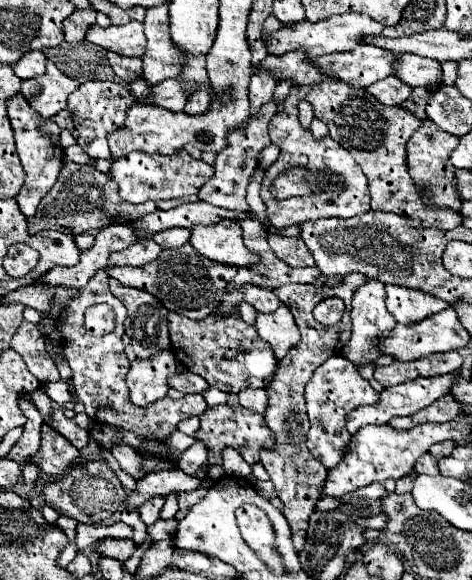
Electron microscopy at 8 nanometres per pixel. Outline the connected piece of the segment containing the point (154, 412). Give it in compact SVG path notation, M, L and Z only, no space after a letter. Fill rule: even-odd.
M105 271L97 273L81 289L81 295L69 303L69 315L65 319L65 329L63 329L63 337L65 337L63 347L65 347L65 357L69 361L69 367L73 369L71 377L73 377L73 383L75 383L77 399L85 405L85 413L89 415L91 421L103 423L103 425L113 425L113 427L123 427L123 429L135 433L137 437L145 439L143 441L143 451L153 451L153 455L169 453L169 447L165 445L165 439L169 439L169 435L177 429L179 421L205 413L205 409L207 409L205 399L199 393L189 393L181 399L165 397L157 403L151 403L149 407L137 407L137 405L131 403L129 389L125 385L125 375L129 373L129 359L123 351L125 349L123 343L121 343L123 321L127 317L127 309L115 295L111 295L107 281L109 281L109 277L107 277ZM95 303L109 303L115 311L117 325L107 337L93 337L83 327L83 311L87 307L95 305Z

